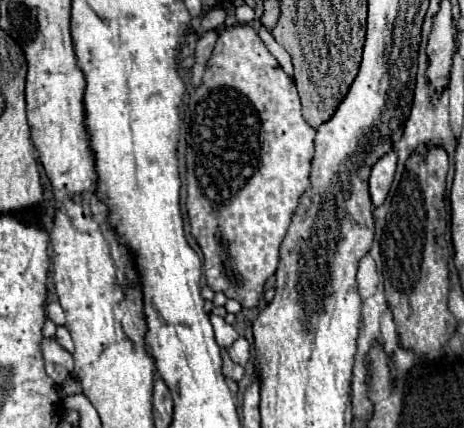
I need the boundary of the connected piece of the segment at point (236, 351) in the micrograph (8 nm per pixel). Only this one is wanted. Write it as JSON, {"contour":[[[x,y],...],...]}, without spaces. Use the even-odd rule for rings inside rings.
{"contour":[[[237,338],[237,340],[227,348],[227,352],[229,352],[229,356],[231,356],[233,362],[245,366],[247,360],[249,360],[249,342],[247,342],[245,338]]]}

